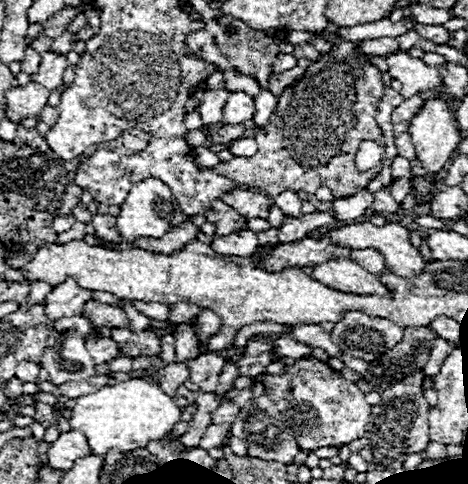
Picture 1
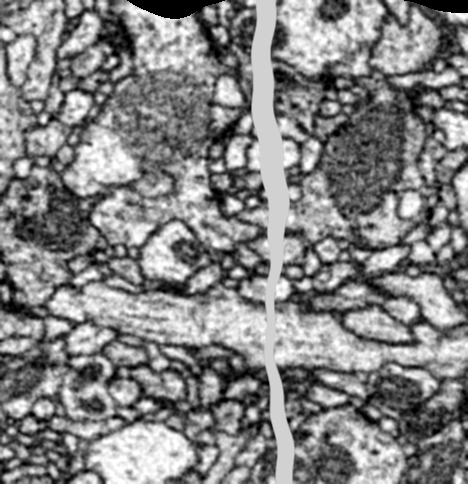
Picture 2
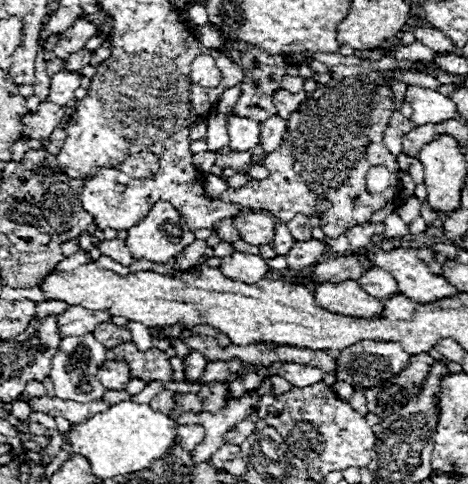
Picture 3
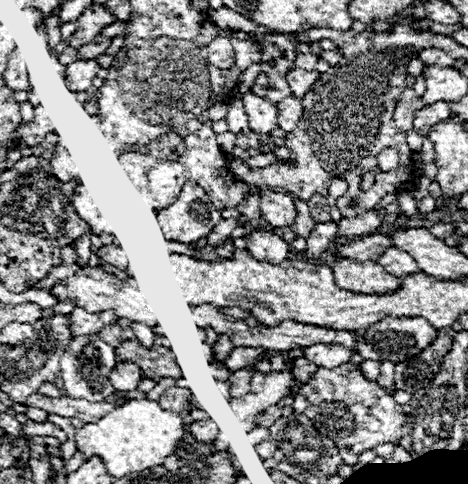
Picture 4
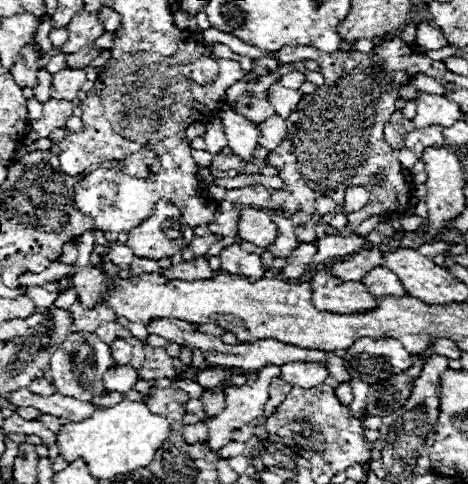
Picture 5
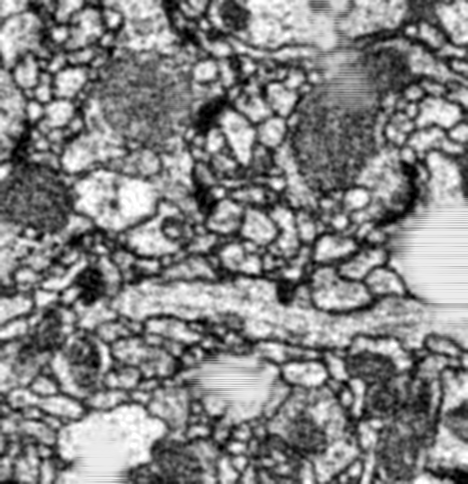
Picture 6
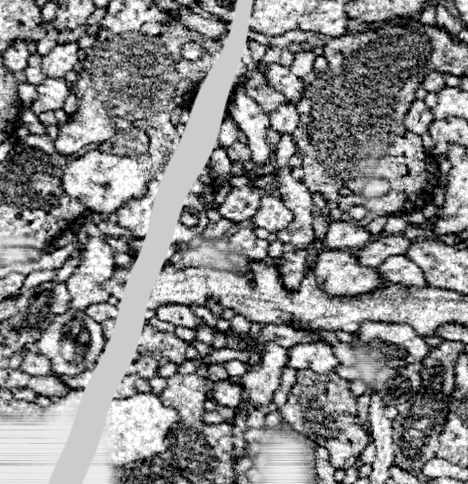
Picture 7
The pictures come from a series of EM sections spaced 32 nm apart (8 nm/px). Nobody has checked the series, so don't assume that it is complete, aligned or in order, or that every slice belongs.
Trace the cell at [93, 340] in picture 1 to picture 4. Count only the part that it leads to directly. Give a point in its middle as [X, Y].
[126, 377]

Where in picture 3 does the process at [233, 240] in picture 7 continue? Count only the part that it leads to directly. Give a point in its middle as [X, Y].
[241, 266]

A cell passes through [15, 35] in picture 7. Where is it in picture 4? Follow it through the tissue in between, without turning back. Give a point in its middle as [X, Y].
[1, 42]

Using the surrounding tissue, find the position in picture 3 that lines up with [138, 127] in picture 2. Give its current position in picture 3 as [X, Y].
[121, 108]

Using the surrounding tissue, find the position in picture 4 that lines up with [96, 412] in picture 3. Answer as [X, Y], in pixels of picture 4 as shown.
[108, 411]

